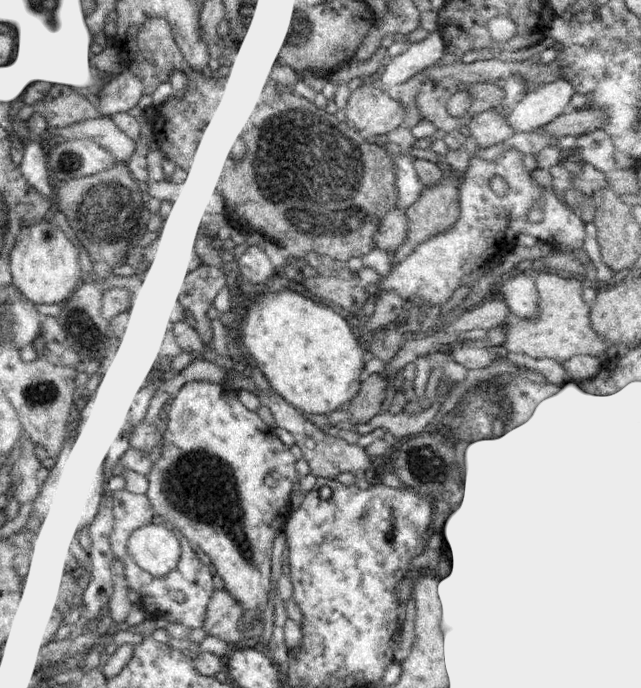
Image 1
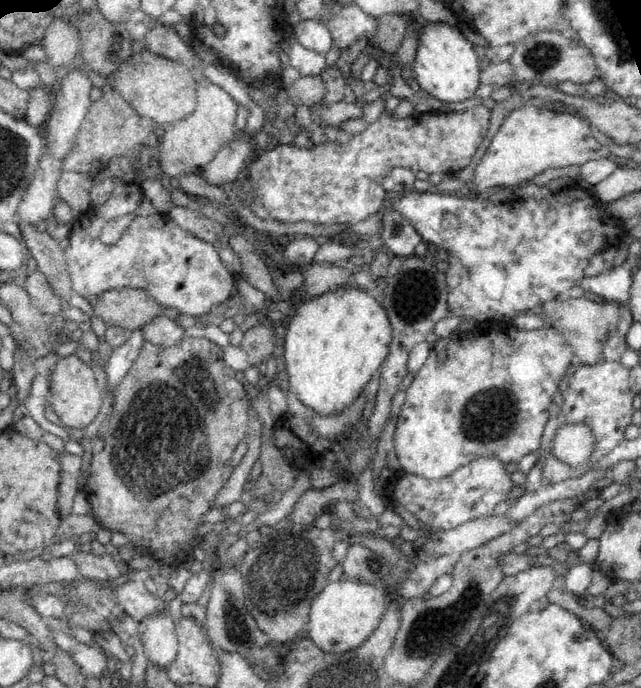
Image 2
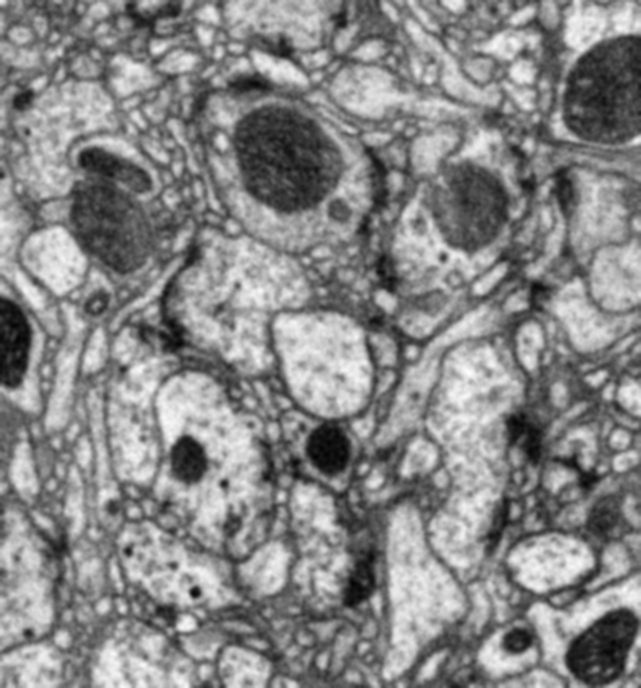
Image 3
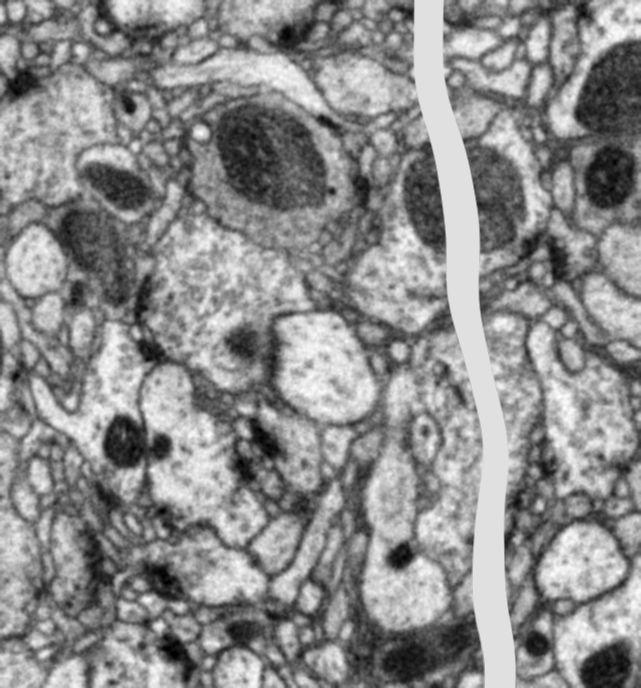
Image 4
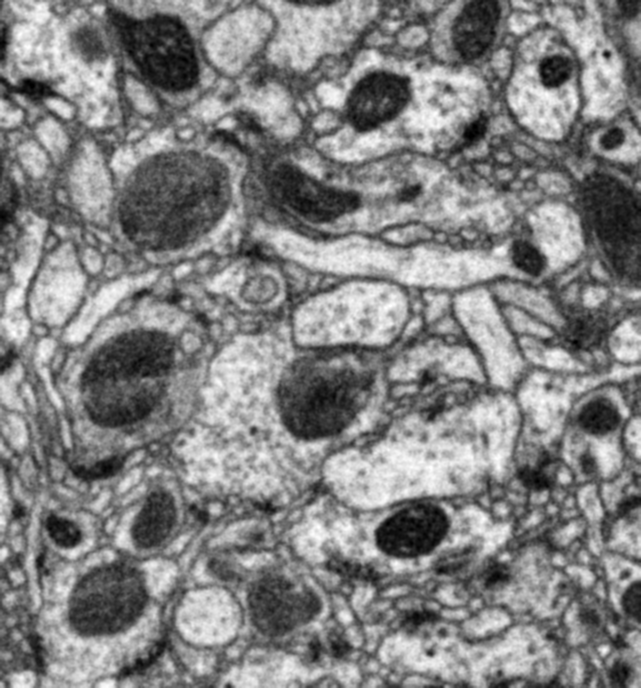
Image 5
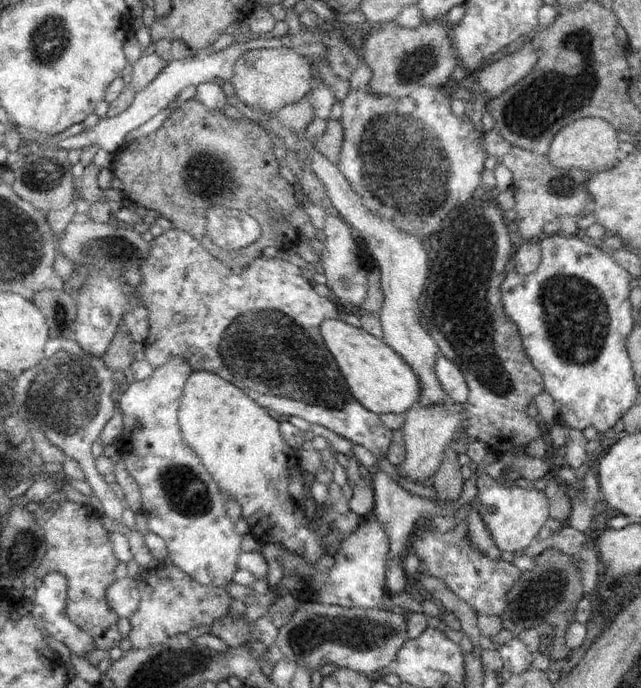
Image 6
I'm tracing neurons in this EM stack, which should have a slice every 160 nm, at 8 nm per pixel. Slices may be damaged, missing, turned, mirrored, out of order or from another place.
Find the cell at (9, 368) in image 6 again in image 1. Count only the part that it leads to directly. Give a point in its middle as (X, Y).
(44, 267)

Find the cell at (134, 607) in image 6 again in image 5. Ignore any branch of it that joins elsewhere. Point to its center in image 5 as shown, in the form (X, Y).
(487, 621)

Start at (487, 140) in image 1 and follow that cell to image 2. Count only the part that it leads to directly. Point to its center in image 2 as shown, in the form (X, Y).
(43, 297)

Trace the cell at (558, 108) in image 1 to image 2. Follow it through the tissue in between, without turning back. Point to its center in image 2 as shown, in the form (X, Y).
(7, 252)

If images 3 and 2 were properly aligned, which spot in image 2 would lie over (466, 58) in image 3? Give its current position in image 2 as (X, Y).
(1, 315)

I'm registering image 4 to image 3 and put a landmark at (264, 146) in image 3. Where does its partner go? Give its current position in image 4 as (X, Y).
(251, 145)

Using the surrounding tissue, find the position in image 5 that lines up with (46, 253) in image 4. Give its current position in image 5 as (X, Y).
(207, 600)

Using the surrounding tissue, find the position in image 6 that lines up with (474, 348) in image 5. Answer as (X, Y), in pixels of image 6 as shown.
(375, 483)

